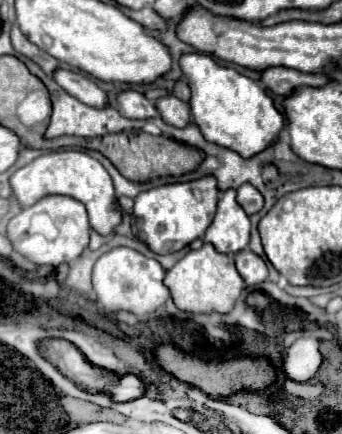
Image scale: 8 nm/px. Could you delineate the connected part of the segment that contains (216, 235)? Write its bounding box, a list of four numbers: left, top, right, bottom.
[203,190,249,254]

